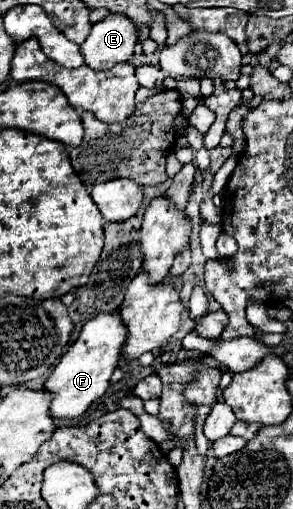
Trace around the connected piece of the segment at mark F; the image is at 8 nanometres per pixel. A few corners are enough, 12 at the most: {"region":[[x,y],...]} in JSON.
{"region":[[98,313],[44,381],[54,419],[106,393],[126,327]]}

